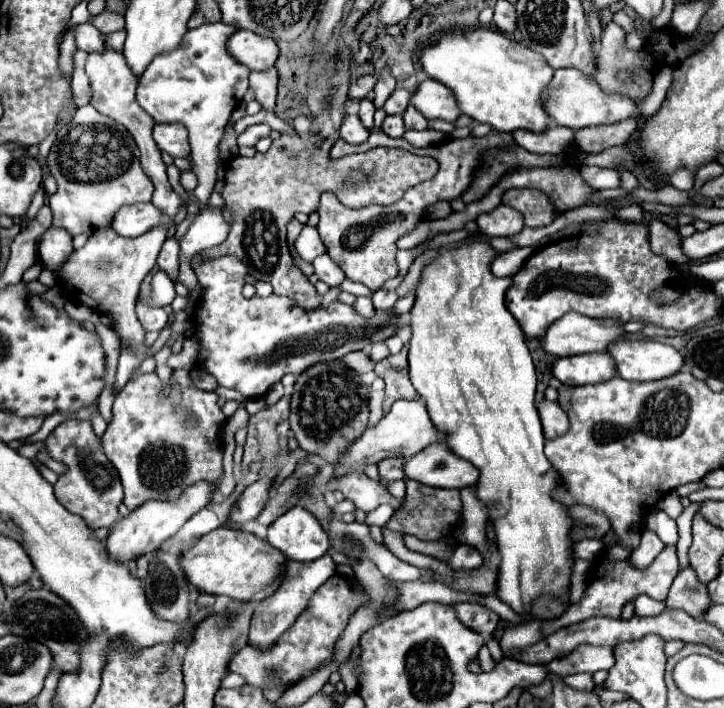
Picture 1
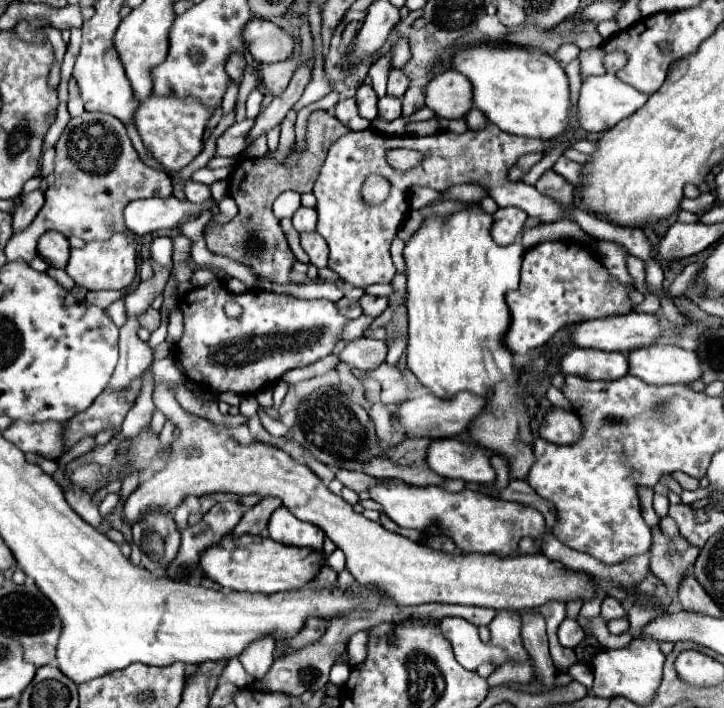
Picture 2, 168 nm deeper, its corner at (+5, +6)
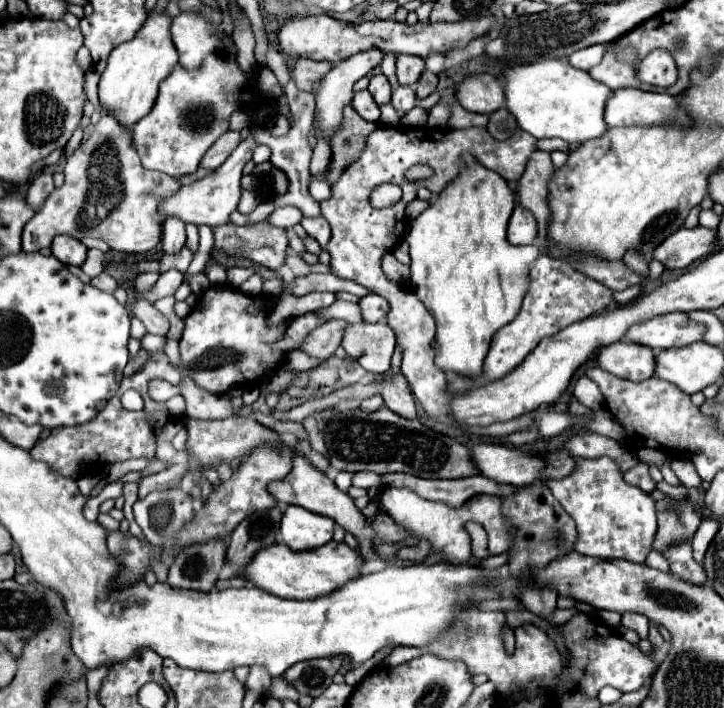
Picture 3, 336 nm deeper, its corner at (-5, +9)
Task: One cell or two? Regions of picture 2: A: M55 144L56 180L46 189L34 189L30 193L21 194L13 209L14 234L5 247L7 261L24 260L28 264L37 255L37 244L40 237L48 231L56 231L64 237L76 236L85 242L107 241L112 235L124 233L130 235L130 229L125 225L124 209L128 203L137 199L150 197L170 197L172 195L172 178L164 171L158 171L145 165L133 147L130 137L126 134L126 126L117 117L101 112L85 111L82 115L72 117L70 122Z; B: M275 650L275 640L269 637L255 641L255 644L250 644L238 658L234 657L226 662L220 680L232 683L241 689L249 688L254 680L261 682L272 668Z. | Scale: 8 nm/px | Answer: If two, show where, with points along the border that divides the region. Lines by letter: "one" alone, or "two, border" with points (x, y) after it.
A: two, border (45, 193), (44, 202), (33, 219), (26, 226), (14, 232)
B: two, border (236, 658), (243, 669), (253, 680)

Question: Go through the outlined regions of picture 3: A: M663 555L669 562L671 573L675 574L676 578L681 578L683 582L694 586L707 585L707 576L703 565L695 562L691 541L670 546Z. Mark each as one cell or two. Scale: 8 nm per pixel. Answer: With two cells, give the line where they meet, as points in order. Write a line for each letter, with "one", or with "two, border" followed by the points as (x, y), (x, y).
A: one

